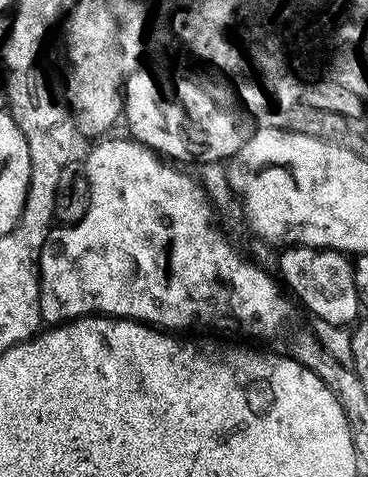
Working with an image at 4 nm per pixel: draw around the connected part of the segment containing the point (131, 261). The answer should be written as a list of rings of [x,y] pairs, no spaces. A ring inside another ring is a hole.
[[[102,137],[93,144],[94,147],[84,158],[86,176],[90,186],[90,204],[79,223],[55,226],[38,262],[38,280],[40,281],[40,313],[43,324],[61,325],[72,319],[84,319],[88,315],[109,315],[111,319],[134,319],[138,323],[148,323],[171,333],[186,333],[189,327],[211,327],[214,331],[235,331],[238,335],[251,335],[254,339],[270,339],[290,319],[291,296],[281,286],[274,284],[275,276],[262,267],[258,267],[249,258],[244,257],[230,244],[231,236],[220,226],[216,210],[210,203],[205,189],[193,174],[185,175],[173,162],[167,161],[157,151],[144,146],[133,137],[114,139]],[[78,275],[86,287],[94,291],[78,291]]]

